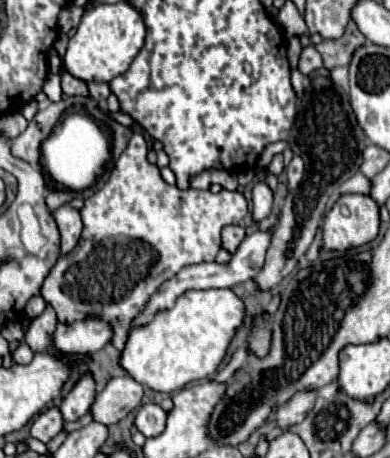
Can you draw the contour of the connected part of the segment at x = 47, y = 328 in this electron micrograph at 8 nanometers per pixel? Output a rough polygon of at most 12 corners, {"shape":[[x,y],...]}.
{"shape":[[47,303],[31,319],[25,343],[31,351],[53,351],[57,315]]}

